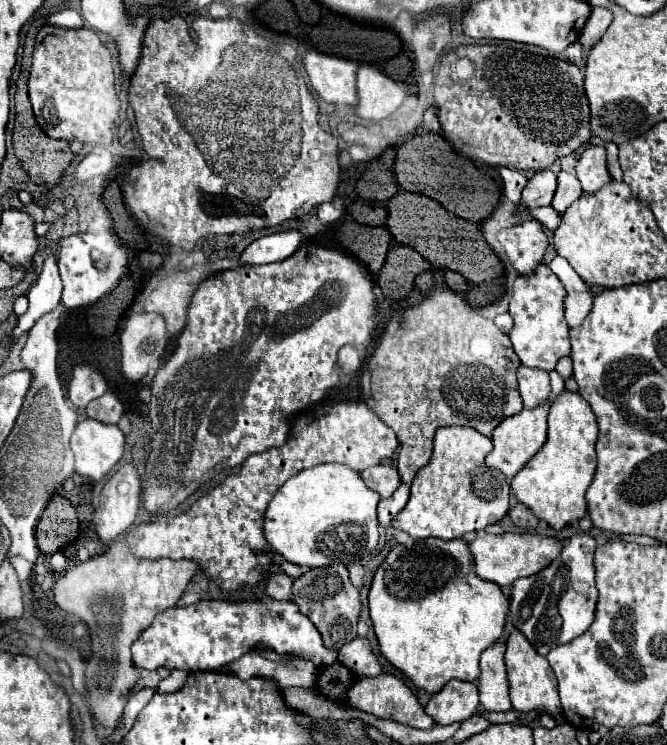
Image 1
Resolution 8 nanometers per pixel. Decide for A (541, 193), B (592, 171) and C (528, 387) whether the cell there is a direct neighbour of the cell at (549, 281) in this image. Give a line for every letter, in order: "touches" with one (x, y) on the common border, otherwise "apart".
A: apart
B: apart
C: touches (534, 367)

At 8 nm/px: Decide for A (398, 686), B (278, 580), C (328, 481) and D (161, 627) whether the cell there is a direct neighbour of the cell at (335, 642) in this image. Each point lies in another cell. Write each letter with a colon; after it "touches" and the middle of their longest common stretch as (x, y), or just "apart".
A: apart
B: touches (291, 588)
C: touches (325, 564)
D: touches (314, 625)

